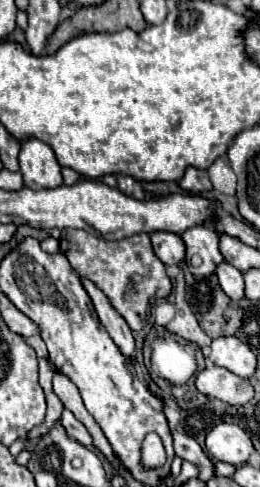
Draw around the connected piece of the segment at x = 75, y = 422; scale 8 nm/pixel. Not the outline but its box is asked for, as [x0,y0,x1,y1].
[62,414,94,446]

